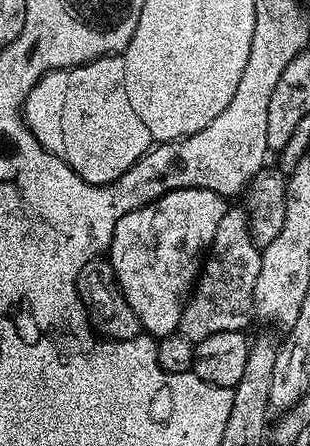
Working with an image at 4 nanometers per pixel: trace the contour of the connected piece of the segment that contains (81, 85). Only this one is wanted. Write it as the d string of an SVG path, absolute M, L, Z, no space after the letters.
M107 55L99 60L90 61L87 65L78 65L74 69L57 69L47 73L38 82L38 86L31 89L26 100L24 116L34 136L42 133L46 141L50 141L51 146L61 153L68 168L88 183L124 172L131 163L139 160L148 151L146 123L140 119L138 113L132 111L122 83L122 63L113 55Z

